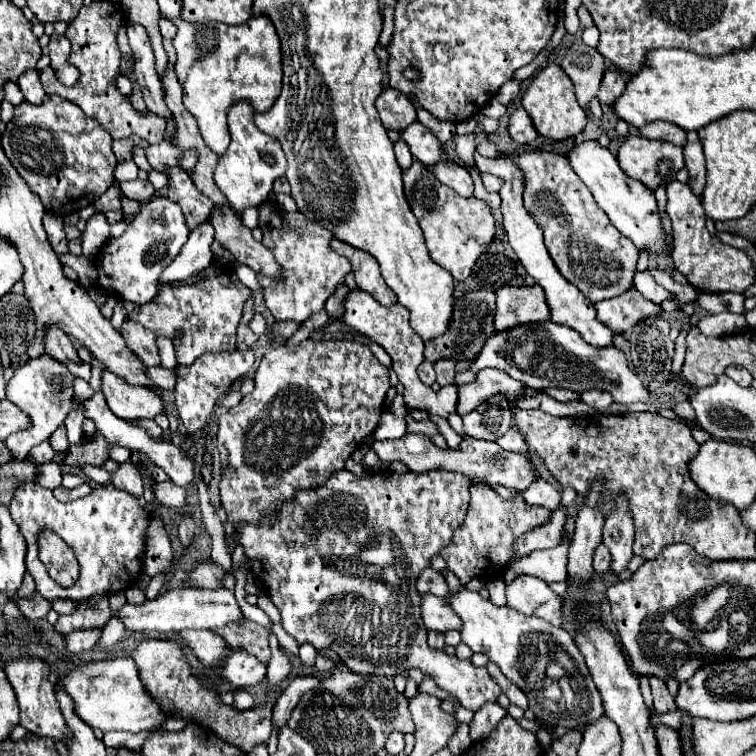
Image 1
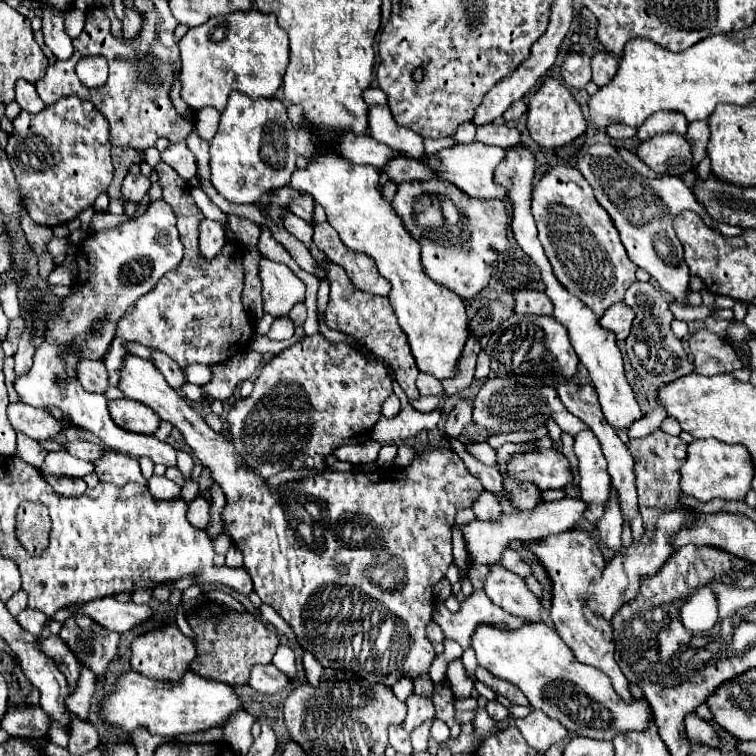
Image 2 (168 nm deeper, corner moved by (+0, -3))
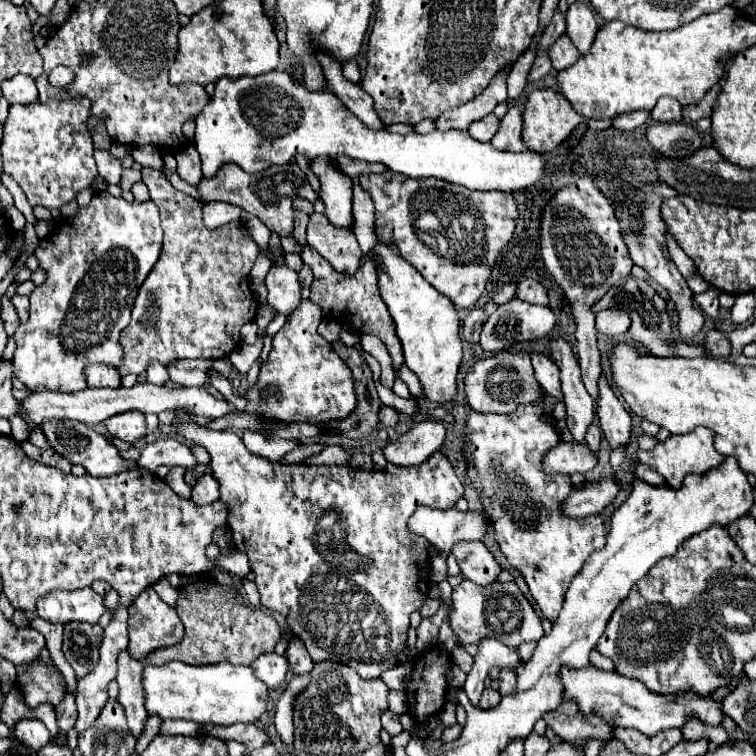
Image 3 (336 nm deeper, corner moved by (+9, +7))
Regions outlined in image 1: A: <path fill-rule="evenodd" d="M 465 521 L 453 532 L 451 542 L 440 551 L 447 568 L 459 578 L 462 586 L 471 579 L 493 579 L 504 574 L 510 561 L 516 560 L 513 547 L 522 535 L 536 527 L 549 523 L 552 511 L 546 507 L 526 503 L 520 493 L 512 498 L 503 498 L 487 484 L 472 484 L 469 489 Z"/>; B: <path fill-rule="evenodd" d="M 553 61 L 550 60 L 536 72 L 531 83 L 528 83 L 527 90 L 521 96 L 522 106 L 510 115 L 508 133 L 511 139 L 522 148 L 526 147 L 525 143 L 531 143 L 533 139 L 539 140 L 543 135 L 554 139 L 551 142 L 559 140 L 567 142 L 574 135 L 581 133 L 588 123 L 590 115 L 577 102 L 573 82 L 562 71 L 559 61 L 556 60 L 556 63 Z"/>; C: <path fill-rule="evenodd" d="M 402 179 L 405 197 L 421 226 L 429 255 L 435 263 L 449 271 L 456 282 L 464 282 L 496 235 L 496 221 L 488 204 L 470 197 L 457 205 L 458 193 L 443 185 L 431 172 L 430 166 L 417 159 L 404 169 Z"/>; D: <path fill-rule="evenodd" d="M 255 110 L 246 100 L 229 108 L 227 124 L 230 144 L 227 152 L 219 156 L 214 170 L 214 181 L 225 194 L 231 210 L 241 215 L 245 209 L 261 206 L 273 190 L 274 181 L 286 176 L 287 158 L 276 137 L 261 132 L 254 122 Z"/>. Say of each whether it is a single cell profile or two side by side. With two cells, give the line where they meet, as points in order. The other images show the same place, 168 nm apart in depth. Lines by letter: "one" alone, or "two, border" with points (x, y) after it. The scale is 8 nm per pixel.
A: one
B: two, border (522, 106), (532, 122), (539, 137)
C: one
D: one

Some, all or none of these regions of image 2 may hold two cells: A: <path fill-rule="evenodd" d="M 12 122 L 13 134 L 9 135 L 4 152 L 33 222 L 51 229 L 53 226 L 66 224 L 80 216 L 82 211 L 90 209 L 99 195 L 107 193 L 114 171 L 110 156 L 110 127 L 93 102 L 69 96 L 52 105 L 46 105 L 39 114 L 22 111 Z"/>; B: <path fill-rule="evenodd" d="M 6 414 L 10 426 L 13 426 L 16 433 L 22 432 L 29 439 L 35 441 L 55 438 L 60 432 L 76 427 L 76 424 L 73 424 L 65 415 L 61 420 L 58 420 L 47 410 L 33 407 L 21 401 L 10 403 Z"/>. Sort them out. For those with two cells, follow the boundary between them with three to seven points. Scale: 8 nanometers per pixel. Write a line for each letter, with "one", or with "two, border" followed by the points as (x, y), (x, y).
A: one
B: one

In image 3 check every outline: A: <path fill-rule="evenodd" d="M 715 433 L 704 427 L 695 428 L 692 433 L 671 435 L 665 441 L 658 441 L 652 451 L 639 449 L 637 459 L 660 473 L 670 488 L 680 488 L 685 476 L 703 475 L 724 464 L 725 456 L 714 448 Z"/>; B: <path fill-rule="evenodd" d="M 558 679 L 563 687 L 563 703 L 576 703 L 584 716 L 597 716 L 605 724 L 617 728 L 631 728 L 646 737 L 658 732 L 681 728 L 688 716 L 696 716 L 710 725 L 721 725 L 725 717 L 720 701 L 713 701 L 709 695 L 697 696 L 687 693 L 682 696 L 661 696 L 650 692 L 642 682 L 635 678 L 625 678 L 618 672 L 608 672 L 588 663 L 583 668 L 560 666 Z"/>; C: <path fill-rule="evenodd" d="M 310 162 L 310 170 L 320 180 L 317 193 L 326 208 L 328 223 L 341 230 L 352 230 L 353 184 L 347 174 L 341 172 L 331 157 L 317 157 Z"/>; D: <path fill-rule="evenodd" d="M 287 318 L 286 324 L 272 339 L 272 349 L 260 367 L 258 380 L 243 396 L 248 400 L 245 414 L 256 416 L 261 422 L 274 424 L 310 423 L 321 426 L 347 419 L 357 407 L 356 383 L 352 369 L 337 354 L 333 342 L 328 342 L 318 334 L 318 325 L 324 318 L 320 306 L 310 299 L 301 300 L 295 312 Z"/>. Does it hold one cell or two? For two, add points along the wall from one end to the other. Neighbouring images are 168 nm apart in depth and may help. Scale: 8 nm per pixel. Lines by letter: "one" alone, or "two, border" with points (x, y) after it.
A: one
B: one
C: one
D: one

